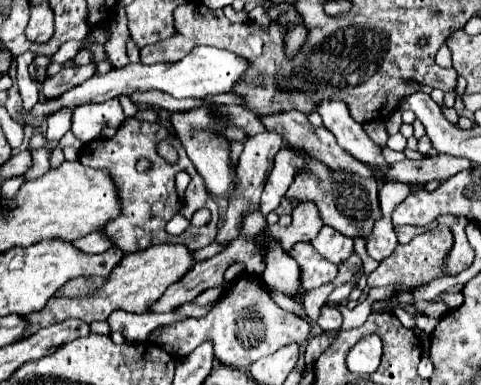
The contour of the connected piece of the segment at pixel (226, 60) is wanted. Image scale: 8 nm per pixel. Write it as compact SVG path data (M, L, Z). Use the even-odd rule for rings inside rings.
M198 46L186 58L182 58L180 62L174 62L174 64L152 64L152 66L128 64L128 66L118 68L118 70L112 68L108 74L92 76L84 84L76 86L74 90L68 90L66 94L62 94L58 98L38 102L32 110L22 108L16 122L22 126L28 126L28 128L40 128L44 118L52 116L54 112L58 112L62 108L76 108L76 106L84 106L84 104L102 104L102 102L108 102L112 98L128 96L134 92L146 92L146 90L160 90L160 92L166 92L174 98L204 98L208 94L232 92L238 78L244 76L248 66L250 64L244 58L238 58L236 54L232 54L228 50Z

